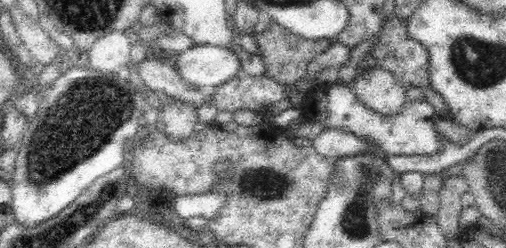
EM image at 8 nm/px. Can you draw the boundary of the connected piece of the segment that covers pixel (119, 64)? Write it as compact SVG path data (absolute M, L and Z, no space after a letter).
M113 31L106 32L84 51L97 72L123 75L130 58L131 47L128 33Z

